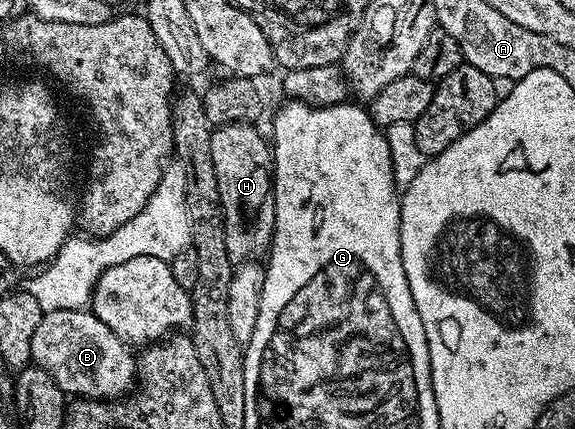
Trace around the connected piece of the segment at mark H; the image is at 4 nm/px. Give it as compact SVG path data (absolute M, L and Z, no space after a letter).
M229 123L216 126L211 132L213 169L217 173L217 189L221 193L225 249L232 264L249 263L268 254L275 235L275 189L273 186L273 147L263 140L261 132L251 123Z

